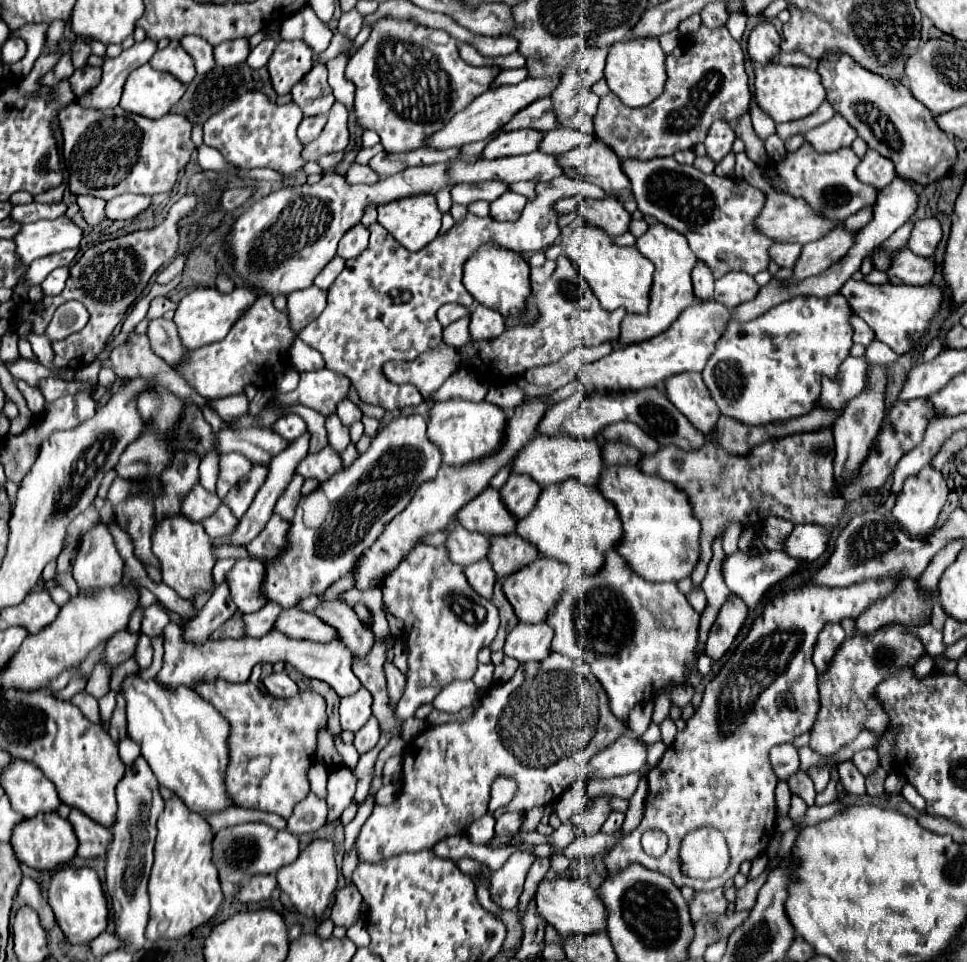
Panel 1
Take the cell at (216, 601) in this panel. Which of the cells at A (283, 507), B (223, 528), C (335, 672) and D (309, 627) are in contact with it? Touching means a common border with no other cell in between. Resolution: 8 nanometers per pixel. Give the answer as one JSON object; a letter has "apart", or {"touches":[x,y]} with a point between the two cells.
{"A":"apart","B":"apart","C":{"touches":[191,642]},"D":"apart"}

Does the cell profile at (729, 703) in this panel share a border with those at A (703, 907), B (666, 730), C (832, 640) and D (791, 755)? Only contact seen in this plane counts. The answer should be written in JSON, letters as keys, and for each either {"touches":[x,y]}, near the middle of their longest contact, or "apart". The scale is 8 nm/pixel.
{"A":{"touches":[708,890]},"B":{"touches":[673,740]},"C":{"touches":[815,643]},"D":{"touches":[770,760]}}

